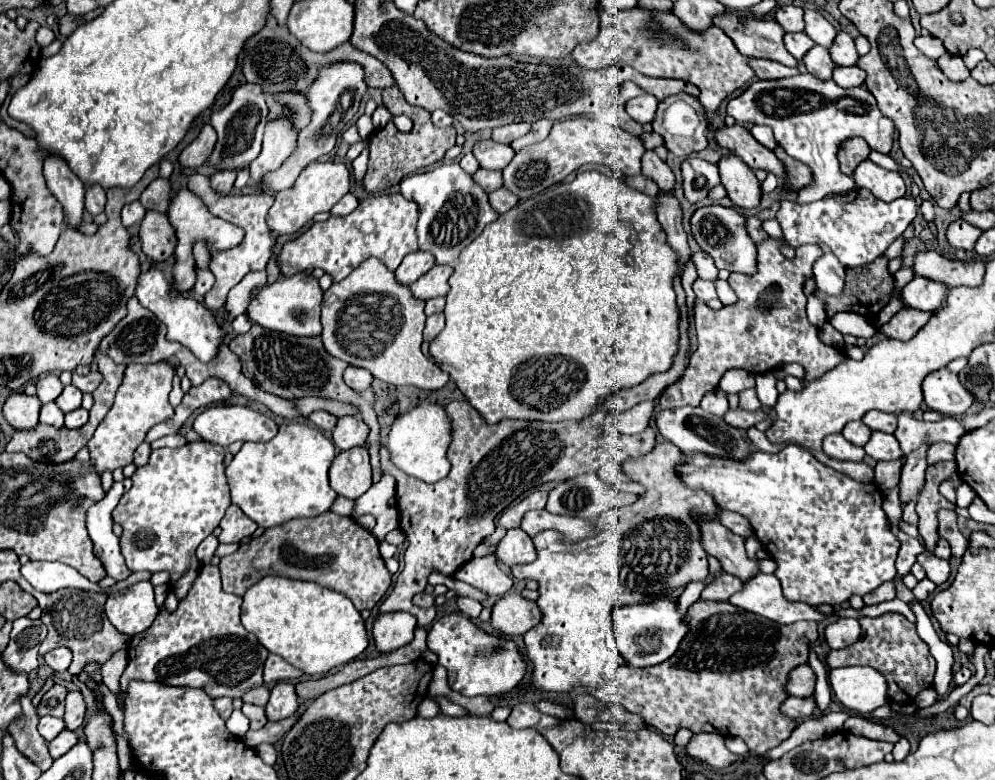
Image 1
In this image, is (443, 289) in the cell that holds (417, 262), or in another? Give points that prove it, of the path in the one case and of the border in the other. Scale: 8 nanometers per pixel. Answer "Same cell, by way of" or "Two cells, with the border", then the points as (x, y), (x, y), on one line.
Two cells, with the border (410, 286), (435, 264)

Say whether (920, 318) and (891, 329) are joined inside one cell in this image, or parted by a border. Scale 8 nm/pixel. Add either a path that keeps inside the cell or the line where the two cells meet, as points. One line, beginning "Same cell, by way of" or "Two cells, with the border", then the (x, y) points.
Same cell, by way of (907, 318)

